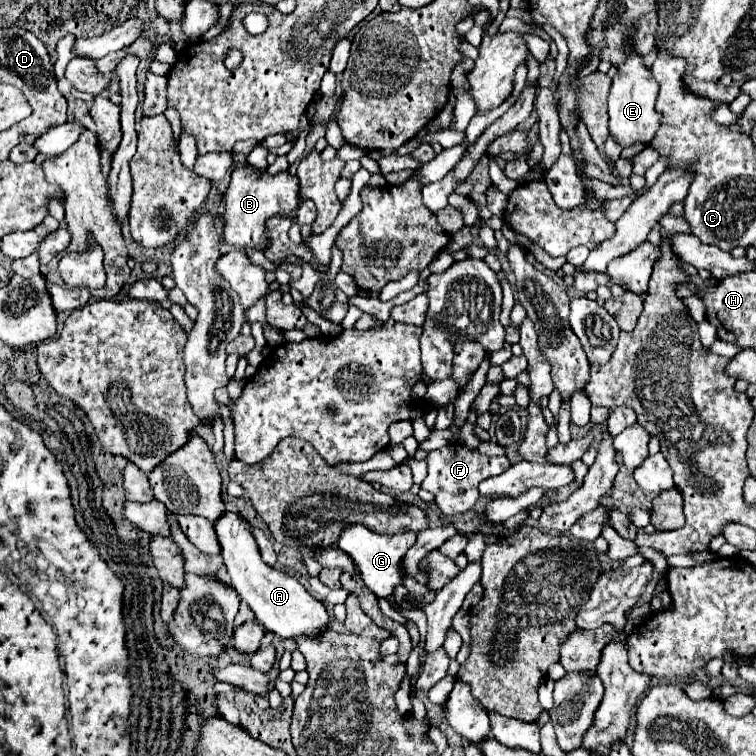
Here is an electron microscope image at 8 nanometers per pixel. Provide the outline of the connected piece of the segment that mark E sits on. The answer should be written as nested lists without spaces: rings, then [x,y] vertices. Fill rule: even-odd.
[[[632,48],[624,62],[616,66],[616,76],[612,78],[612,88],[608,96],[608,114],[610,114],[610,134],[616,136],[618,144],[622,148],[634,144],[634,142],[646,142],[652,140],[654,132],[658,130],[658,112],[654,112],[654,104],[658,98],[658,82],[654,80],[650,68],[644,66],[644,60],[640,54],[636,54]]]

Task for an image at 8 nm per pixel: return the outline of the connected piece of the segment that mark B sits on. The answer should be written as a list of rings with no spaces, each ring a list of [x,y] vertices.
[[[250,164],[246,166],[236,166],[232,172],[230,186],[224,194],[224,218],[226,226],[222,232],[222,238],[226,244],[232,244],[240,250],[244,248],[260,248],[264,250],[268,244],[268,234],[264,228],[266,218],[274,214],[284,214],[288,216],[298,204],[298,178],[290,172],[278,172],[278,174],[268,174],[266,170],[258,170]]]

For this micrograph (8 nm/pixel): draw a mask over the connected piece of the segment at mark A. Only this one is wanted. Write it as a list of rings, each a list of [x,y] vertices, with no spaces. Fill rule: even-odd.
[[[226,512],[216,524],[216,534],[222,546],[222,558],[224,566],[232,578],[232,586],[238,592],[238,596],[252,608],[256,614],[256,620],[268,630],[274,632],[280,638],[296,640],[300,636],[316,638],[320,636],[328,624],[330,616],[320,600],[316,600],[294,576],[270,568],[266,562],[262,562],[262,556],[258,552],[258,544],[248,528],[248,524],[234,512]]]

